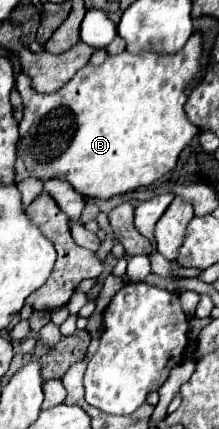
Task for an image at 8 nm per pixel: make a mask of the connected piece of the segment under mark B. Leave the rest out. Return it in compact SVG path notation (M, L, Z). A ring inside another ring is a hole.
M195 32L177 54L143 50L141 54L121 52L107 56L101 66L83 66L61 90L39 94L31 88L29 78L19 74L17 90L23 100L23 120L19 122L17 144L17 180L35 178L65 178L79 194L109 200L113 196L151 186L177 164L179 154L191 142L199 128L187 120L183 104L185 88L201 74L201 34Z

